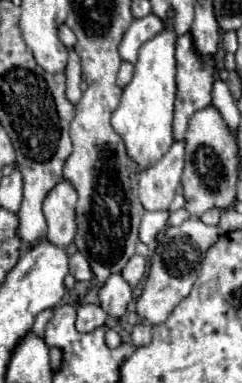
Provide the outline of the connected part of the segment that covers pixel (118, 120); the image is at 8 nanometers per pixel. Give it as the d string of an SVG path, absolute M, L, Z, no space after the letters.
M165 26L153 40L141 46L133 80L125 86L121 104L111 118L113 128L123 136L127 152L139 164L139 170L157 162L173 144L173 106L177 96L175 42L177 34Z

